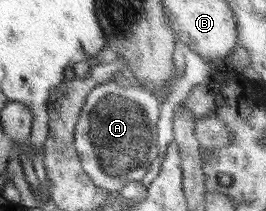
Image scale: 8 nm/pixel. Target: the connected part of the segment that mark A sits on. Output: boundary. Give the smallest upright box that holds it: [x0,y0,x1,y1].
[74,80,161,194]

